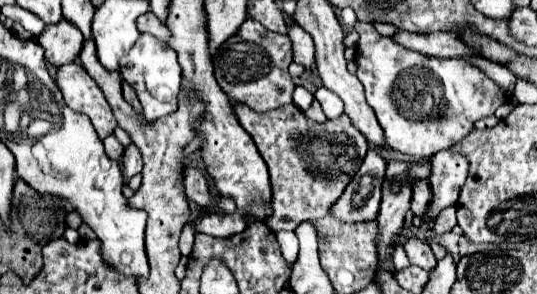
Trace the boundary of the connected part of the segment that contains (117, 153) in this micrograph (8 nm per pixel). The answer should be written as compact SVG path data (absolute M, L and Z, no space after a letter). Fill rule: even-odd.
M109 135L107 139L103 139L103 145L105 145L105 153L109 155L109 159L115 159L119 161L123 157L123 145L115 139L115 135Z

